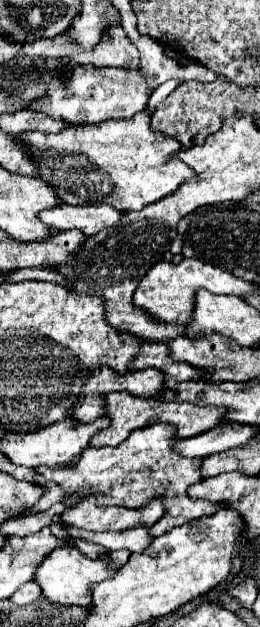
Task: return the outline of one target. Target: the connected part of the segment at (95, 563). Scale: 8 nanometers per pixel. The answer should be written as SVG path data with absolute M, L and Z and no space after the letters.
M61 546L55 548L49 556L45 556L45 560L37 566L35 570L35 582L39 584L43 596L49 602L55 604L63 604L63 606L81 606L81 608L89 608L91 606L91 592L89 586L93 582L101 582L105 578L109 578L115 570L109 570L109 558L103 556L99 560L89 560L79 548L75 546Z

